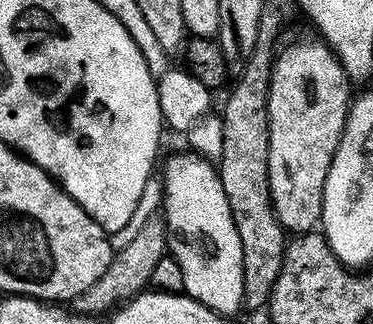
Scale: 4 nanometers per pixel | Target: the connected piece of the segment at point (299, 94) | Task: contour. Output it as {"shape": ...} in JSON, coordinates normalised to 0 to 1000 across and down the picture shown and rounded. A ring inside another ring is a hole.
{"shape":[[[845,117],[823,136],[777,136],[748,157],[724,219],[724,287],[713,318],[718,426],[718,574],[735,657],[759,707],[777,722],[807,722],[850,707],[863,673],[863,590],[890,512],[895,469],[928,386],[944,318],[944,250],[917,210],[882,136]]]}

